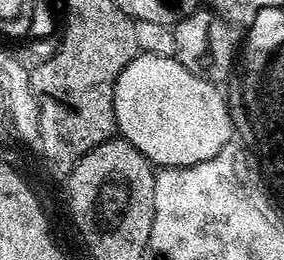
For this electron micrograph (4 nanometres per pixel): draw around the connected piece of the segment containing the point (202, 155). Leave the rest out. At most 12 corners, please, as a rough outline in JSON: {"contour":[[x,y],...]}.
{"contour":[[141,53],[114,91],[117,131],[151,165],[231,143],[230,108],[174,56]]}

